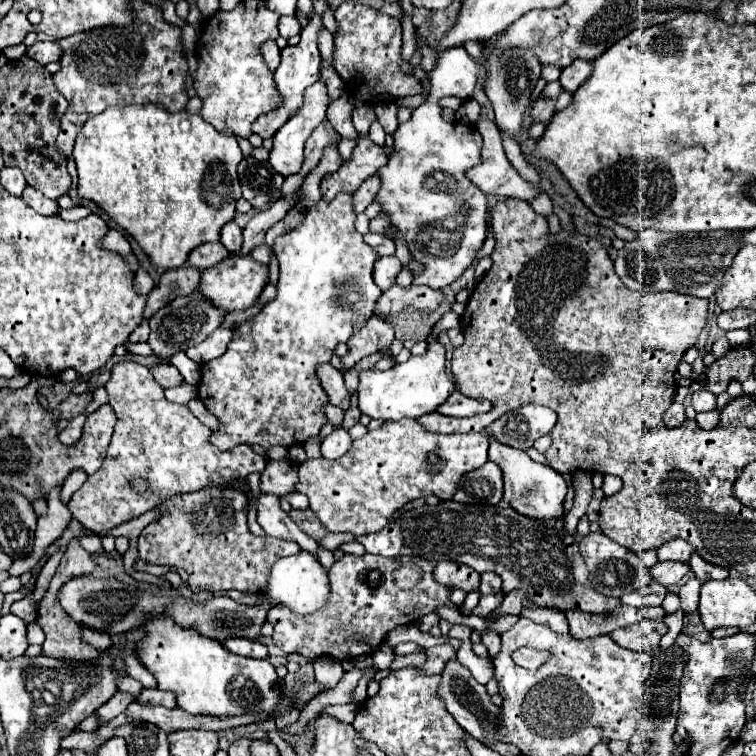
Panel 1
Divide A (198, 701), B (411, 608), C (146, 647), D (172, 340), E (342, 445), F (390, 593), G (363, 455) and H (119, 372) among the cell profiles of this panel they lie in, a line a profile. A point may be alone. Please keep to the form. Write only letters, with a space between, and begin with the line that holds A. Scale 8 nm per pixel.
A C
B F
D
E
G
H

